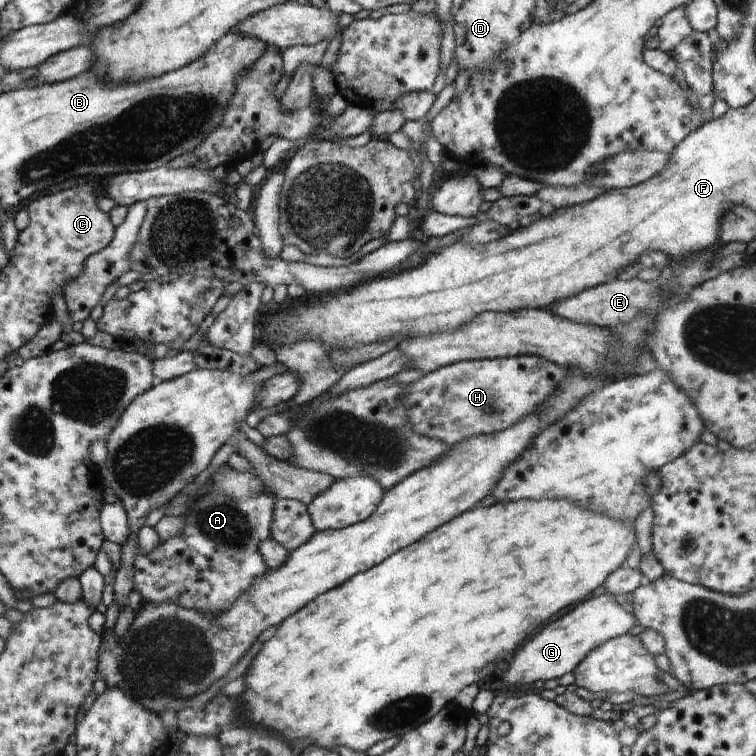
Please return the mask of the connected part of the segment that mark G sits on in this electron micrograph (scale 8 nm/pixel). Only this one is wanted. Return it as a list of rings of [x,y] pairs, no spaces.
[[[607,593],[590,598],[564,614],[560,620],[546,624],[534,638],[530,638],[520,652],[516,652],[508,672],[504,674],[506,684],[532,684],[536,680],[556,680],[567,673],[574,673],[580,662],[597,647],[612,638],[627,634],[638,624],[637,619]]]

